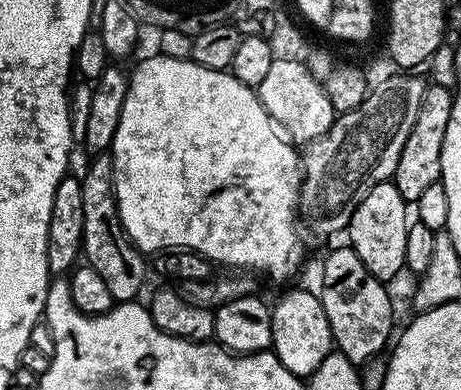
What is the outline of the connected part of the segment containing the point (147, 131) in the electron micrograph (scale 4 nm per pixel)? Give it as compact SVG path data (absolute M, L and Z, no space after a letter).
M162 54L154 55L148 60L141 61L136 66L135 73L133 71L130 73L129 90L125 106L121 110L121 122L117 126L115 141L111 143L109 149L109 155L115 166L115 197L119 207L119 217L129 238L144 254L154 254L166 248L188 248L200 252L215 266L228 264L231 267L228 269L231 270L250 270L255 274L267 272L271 280L289 279L303 264L303 240L299 237L300 225L297 223L299 191L303 185L303 162L296 145L281 135L275 121L271 119L271 115L259 100L256 89L245 86L236 76L232 76L230 71L209 70L190 58L178 60Z

